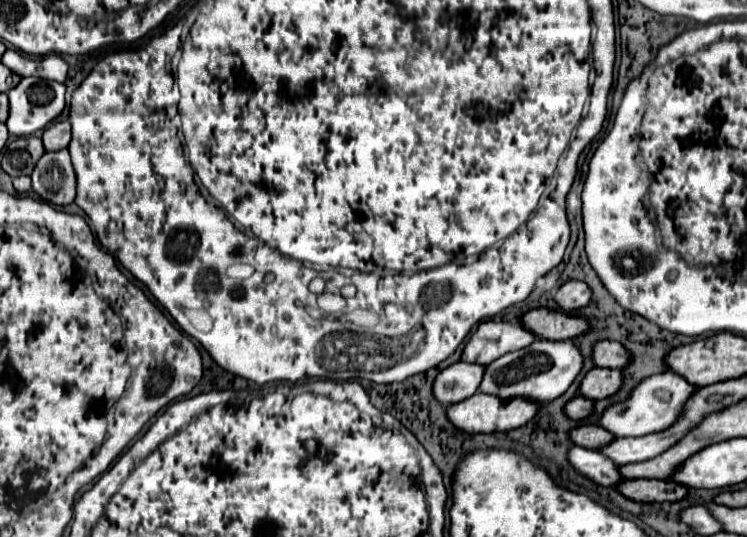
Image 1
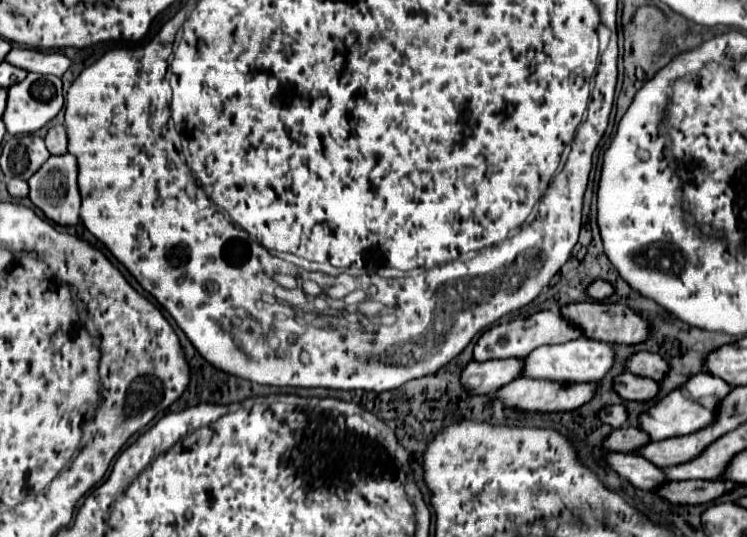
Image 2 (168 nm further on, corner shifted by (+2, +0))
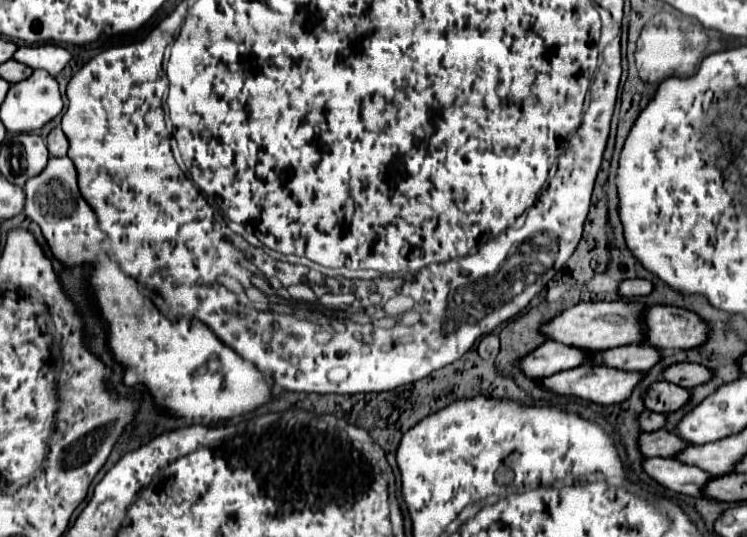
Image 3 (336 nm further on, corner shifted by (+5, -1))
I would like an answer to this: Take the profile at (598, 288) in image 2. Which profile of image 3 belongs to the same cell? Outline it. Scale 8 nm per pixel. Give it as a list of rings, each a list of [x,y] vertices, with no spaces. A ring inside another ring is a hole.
[[[636,278],[636,280],[624,280],[624,282],[620,282],[618,294],[626,296],[626,298],[632,298],[632,296],[648,296],[652,290],[654,290],[652,282]]]

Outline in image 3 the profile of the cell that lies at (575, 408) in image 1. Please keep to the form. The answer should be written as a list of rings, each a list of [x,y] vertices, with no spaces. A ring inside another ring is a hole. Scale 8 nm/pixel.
[[[646,410],[646,412],[642,412],[642,416],[640,416],[640,426],[642,426],[644,432],[660,430],[660,428],[664,428],[664,424],[666,424],[666,416],[664,416],[664,414]]]

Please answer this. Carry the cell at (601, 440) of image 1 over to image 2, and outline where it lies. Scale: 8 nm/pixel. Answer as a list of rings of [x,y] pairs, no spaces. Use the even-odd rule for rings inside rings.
[[[621,427],[621,429],[613,429],[605,441],[603,447],[607,451],[621,451],[621,453],[633,453],[637,451],[641,445],[649,443],[649,437],[637,429],[637,427]]]

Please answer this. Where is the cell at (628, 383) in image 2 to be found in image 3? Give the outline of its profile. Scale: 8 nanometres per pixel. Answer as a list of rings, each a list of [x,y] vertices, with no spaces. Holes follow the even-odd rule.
[[[656,382],[646,392],[644,404],[648,410],[668,414],[668,412],[680,410],[688,400],[690,400],[690,390],[670,384],[670,382]]]

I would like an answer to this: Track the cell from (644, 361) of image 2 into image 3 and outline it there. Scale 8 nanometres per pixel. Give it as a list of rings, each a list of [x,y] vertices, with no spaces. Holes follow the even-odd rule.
[[[674,364],[674,366],[666,368],[664,376],[668,382],[690,390],[692,386],[700,386],[700,384],[708,382],[708,378],[712,376],[712,370],[708,370],[702,364]]]

